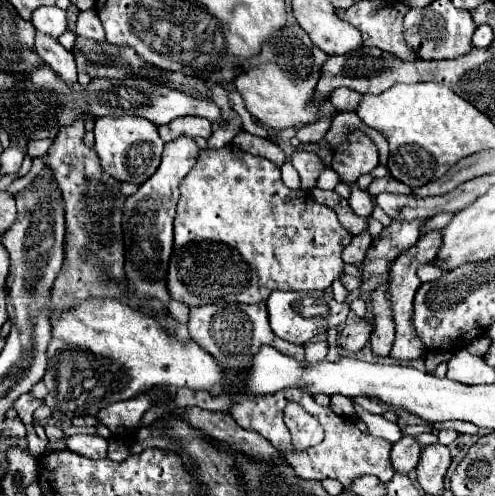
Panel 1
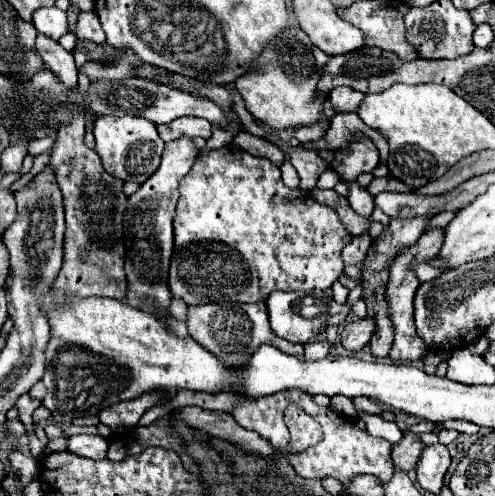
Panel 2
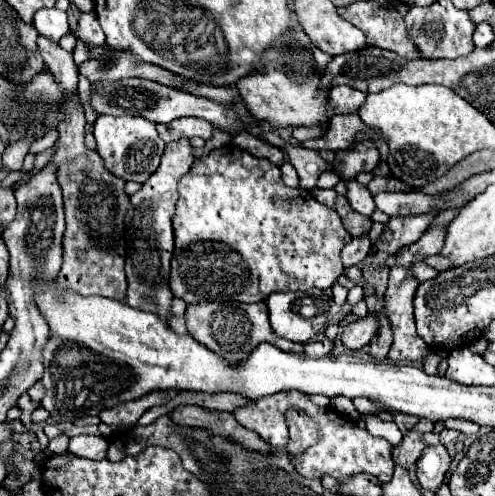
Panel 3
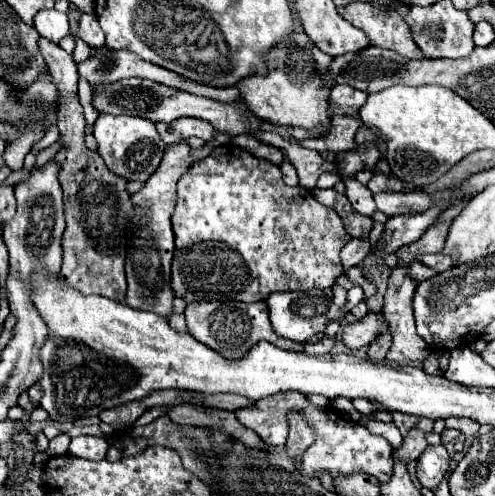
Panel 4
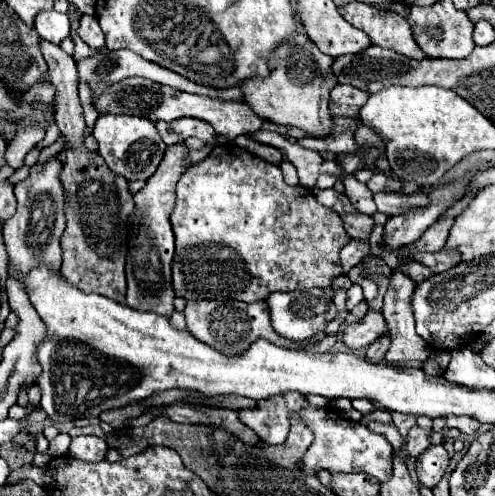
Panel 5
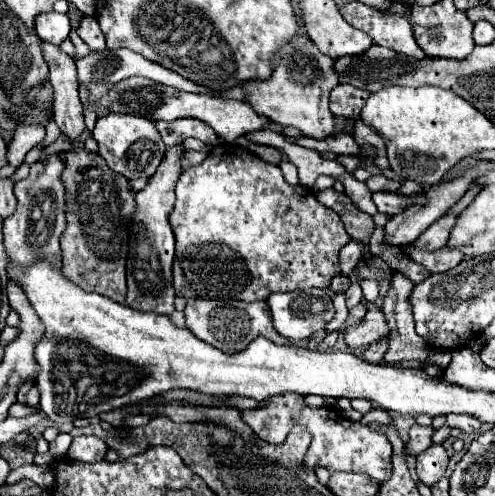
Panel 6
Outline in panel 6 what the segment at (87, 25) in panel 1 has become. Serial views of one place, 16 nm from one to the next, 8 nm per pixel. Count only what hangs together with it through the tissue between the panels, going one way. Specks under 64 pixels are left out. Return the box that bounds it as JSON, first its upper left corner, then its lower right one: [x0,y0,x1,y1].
[78,16,106,50]

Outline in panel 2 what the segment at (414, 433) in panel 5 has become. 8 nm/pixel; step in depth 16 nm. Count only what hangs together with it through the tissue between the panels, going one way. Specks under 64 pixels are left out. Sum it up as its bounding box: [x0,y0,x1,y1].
[392,434,422,472]

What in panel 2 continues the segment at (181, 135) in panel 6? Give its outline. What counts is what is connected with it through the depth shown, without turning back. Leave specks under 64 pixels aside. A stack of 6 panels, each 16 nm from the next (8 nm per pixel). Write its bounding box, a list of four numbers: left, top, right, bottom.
[158,116,212,142]

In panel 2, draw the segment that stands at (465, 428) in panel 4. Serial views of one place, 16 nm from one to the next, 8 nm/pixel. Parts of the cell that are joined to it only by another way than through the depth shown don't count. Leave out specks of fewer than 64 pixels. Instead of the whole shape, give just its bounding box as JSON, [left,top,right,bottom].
[436,420,478,434]

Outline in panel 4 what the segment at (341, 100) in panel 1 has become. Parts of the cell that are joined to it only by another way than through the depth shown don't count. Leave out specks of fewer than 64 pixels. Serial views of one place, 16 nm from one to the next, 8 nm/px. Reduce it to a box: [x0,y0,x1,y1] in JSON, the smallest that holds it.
[330,86,366,114]

